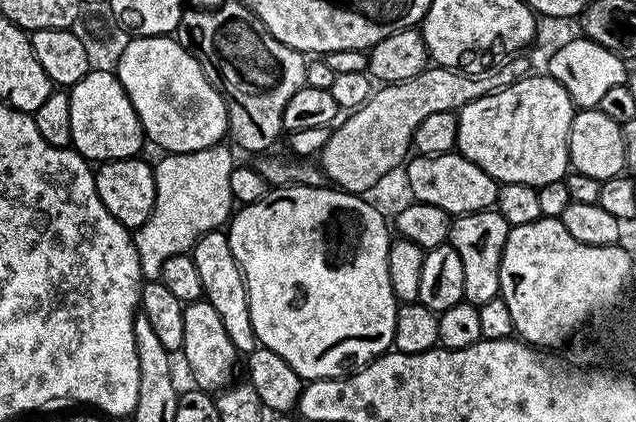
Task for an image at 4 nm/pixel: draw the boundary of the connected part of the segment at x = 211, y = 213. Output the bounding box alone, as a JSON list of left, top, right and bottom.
[132,143,235,281]

